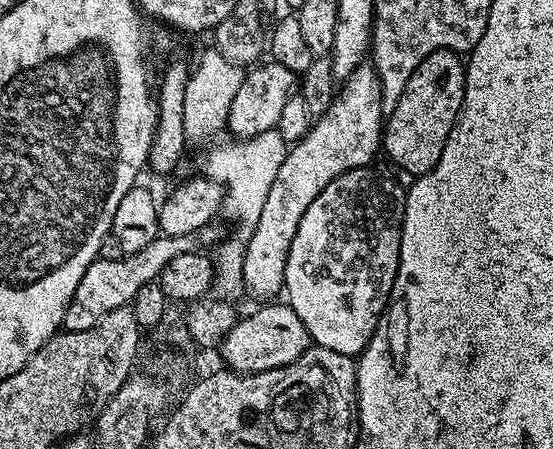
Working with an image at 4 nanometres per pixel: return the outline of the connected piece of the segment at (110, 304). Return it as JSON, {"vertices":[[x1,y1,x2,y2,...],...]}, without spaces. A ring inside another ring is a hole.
{"vertices":[[218,225,202,226,197,232,189,232,185,236,169,236,160,233,159,237,136,254,129,254,121,258,95,259,85,268,85,276,81,276,81,284,77,284,77,292,73,292,73,300,69,300,69,308,63,317,63,330,84,330,93,328,101,316,113,312,113,308,130,306,143,284,149,284,160,277,162,269,175,256,181,253,197,253,206,251,206,246,214,247,224,241,225,234,218,230]]}

